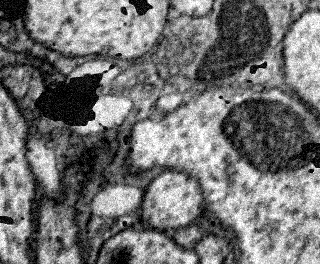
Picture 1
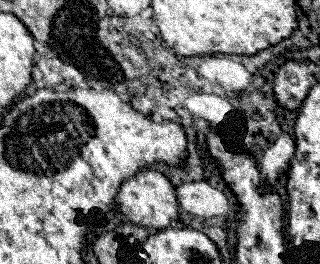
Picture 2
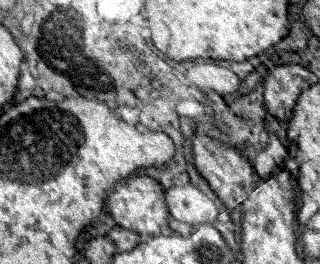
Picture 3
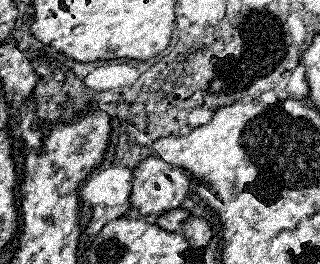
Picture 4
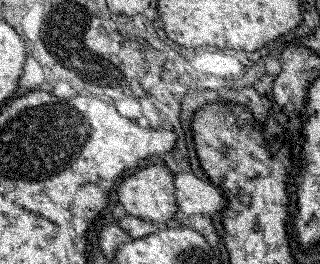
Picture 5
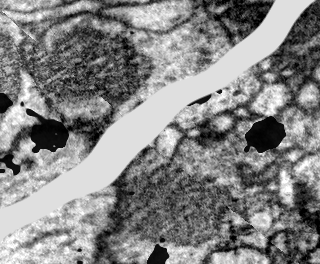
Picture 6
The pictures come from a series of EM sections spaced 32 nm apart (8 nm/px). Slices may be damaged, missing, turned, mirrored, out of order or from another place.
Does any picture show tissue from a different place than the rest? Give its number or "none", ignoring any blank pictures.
6

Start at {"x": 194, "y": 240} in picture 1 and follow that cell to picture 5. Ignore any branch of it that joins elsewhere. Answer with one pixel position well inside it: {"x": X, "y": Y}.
{"x": 138, "y": 229}

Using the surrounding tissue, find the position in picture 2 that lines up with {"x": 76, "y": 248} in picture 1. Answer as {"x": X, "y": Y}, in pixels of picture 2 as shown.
{"x": 243, "y": 248}

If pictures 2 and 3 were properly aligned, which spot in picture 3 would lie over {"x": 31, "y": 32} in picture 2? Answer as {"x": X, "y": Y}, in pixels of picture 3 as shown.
{"x": 21, "y": 39}

